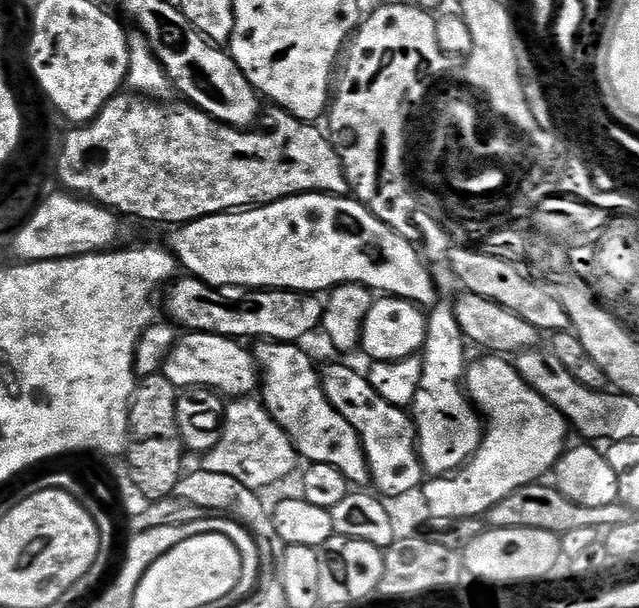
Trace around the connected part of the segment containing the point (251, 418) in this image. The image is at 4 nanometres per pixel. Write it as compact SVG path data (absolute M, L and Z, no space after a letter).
M249 396L229 401L225 405L220 439L212 450L203 455L202 468L206 472L232 476L239 483L246 484L247 488L258 492L266 485L297 473L296 462L298 455L288 433L272 419L263 401Z

